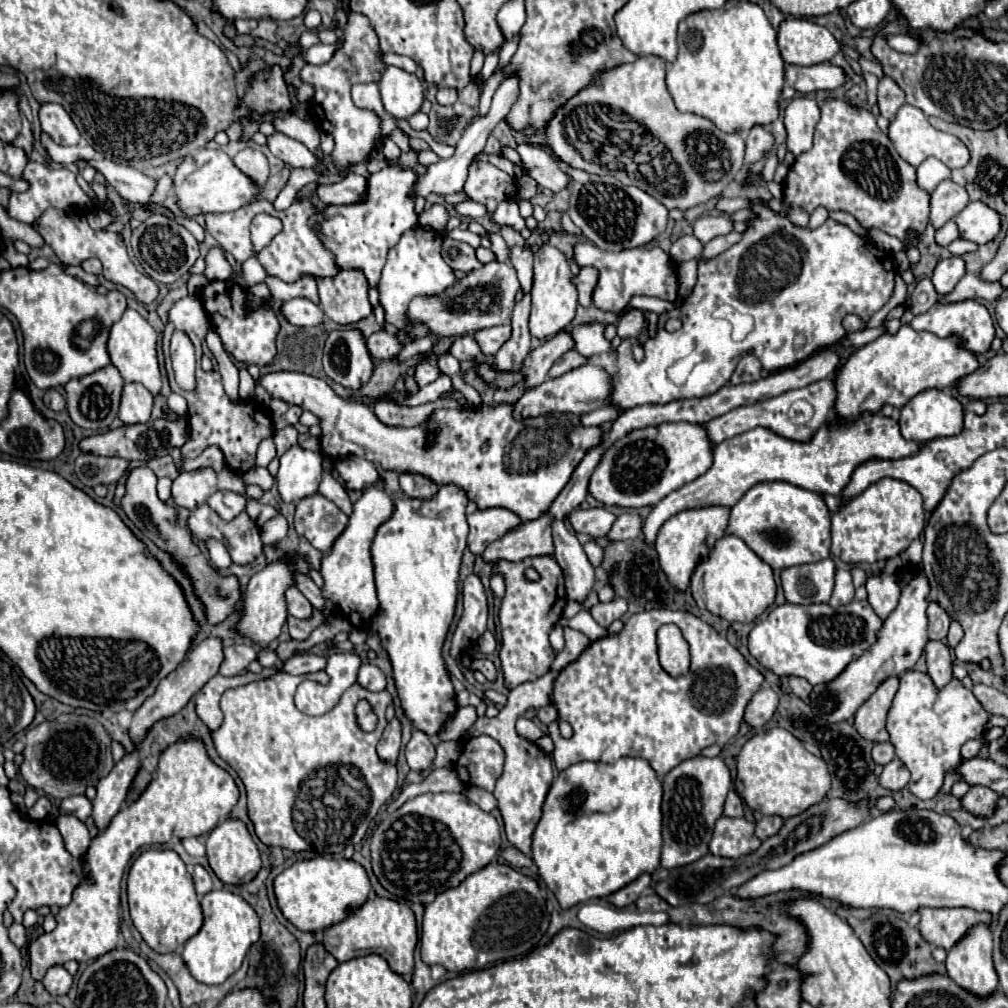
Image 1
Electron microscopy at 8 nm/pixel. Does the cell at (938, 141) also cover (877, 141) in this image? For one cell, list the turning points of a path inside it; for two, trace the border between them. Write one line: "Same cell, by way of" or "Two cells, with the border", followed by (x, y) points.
Two cells, with the border (888, 133), (899, 156), (911, 164), (911, 166), (916, 167)

